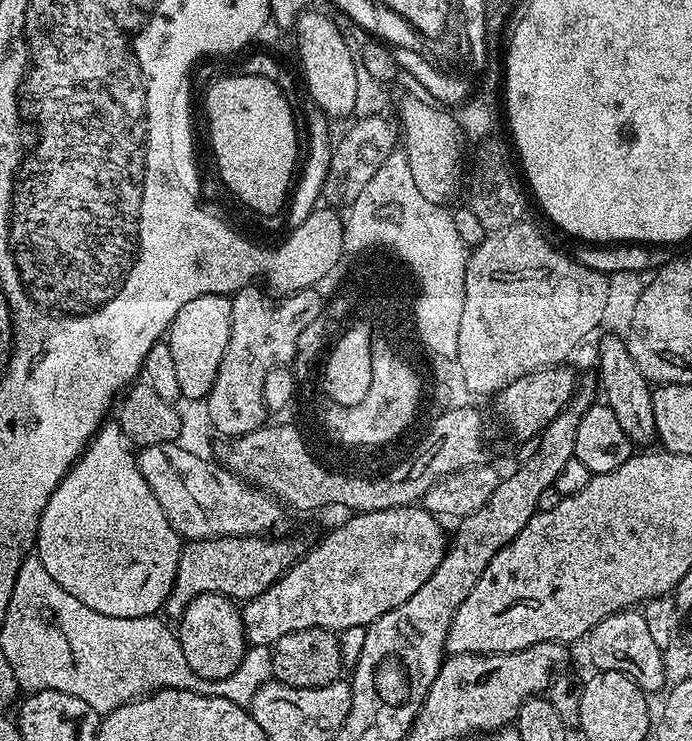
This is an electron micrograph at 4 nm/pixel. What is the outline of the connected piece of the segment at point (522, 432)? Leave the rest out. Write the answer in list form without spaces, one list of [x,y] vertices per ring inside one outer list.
[[[568,367],[537,368],[535,372],[506,385],[495,397],[496,408],[504,424],[516,435],[517,441],[539,437],[546,425],[554,422],[554,418],[558,418],[558,414],[562,414],[562,410],[571,402],[578,387],[578,375]]]

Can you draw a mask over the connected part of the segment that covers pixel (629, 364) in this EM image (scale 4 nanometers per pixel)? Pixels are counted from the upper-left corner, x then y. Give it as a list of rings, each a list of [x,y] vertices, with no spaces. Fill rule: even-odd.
[[[623,335],[602,337],[600,349],[597,350],[596,356],[600,359],[598,384],[602,389],[603,399],[608,407],[614,410],[618,423],[622,425],[622,430],[626,430],[626,434],[632,439],[633,445],[651,445],[648,443],[653,443],[656,440],[654,402],[652,401],[654,388],[642,374],[642,370],[638,370],[634,358],[630,358],[627,339]]]

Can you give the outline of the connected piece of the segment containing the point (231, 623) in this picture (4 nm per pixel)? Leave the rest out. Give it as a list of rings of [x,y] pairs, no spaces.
[[[217,592],[196,596],[186,606],[178,620],[178,635],[182,654],[186,654],[186,662],[190,662],[190,670],[194,670],[198,678],[221,680],[238,670],[244,653],[250,647],[244,636],[240,613],[241,609],[229,597],[219,596]]]

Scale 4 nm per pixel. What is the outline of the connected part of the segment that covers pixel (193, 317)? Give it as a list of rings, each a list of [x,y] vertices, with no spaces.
[[[211,292],[190,298],[190,302],[178,310],[174,322],[168,327],[166,343],[174,358],[178,390],[185,401],[203,401],[210,394],[214,378],[218,378],[218,366],[222,366],[222,354],[226,354],[226,342],[230,342],[231,317],[231,299],[227,295]]]

